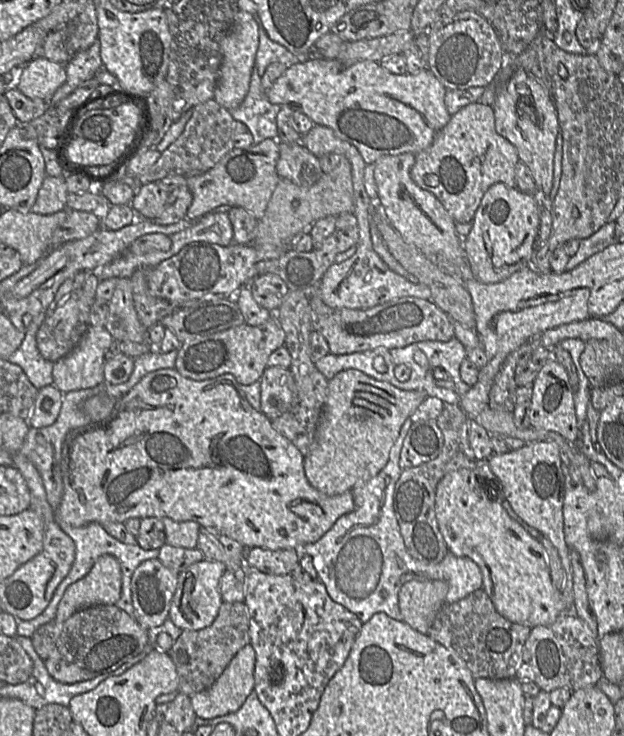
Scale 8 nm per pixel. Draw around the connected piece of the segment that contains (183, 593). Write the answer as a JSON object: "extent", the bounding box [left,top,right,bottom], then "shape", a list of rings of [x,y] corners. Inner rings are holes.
{"extent":[169,560,227,631],"shape":[[[201,560],[178,575],[178,585],[171,601],[169,619],[183,631],[199,631],[210,626],[223,603],[219,582],[227,570],[219,561]]]}

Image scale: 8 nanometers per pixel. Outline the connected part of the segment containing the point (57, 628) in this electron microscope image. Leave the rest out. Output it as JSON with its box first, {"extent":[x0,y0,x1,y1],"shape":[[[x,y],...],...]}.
{"extent":[31,604,149,684],"shape":[[[116,604],[83,608],[63,622],[52,620],[39,627],[31,639],[49,674],[64,684],[85,682],[117,670],[139,655],[149,641],[147,631]]]}

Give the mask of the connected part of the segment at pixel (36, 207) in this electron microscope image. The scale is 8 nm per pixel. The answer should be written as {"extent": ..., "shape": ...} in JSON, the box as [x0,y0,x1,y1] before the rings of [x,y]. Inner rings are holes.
{"extent":[31,175,67,215],"shape":[[[47,175],[38,191],[31,211],[41,215],[54,214],[67,208],[66,175],[53,177]]]}

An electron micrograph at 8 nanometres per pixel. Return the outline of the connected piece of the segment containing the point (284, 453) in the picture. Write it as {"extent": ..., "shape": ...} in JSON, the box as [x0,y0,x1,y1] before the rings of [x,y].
{"extent":[55,368,354,550],"shape":[[[165,368],[145,375],[133,388],[116,400],[110,415],[103,421],[71,430],[65,437],[60,456],[60,470],[63,481],[63,496],[55,509],[56,519],[74,527],[89,523],[104,525],[131,518],[170,518],[176,522],[194,521],[201,527],[227,536],[245,549],[263,548],[268,550],[300,549],[320,540],[343,515],[354,509],[352,490],[335,496],[328,496],[310,485],[304,472],[304,456],[284,436],[278,433],[271,420],[261,411],[255,410],[247,401],[243,386],[230,374],[214,379],[195,381],[185,378],[173,368]]]}

